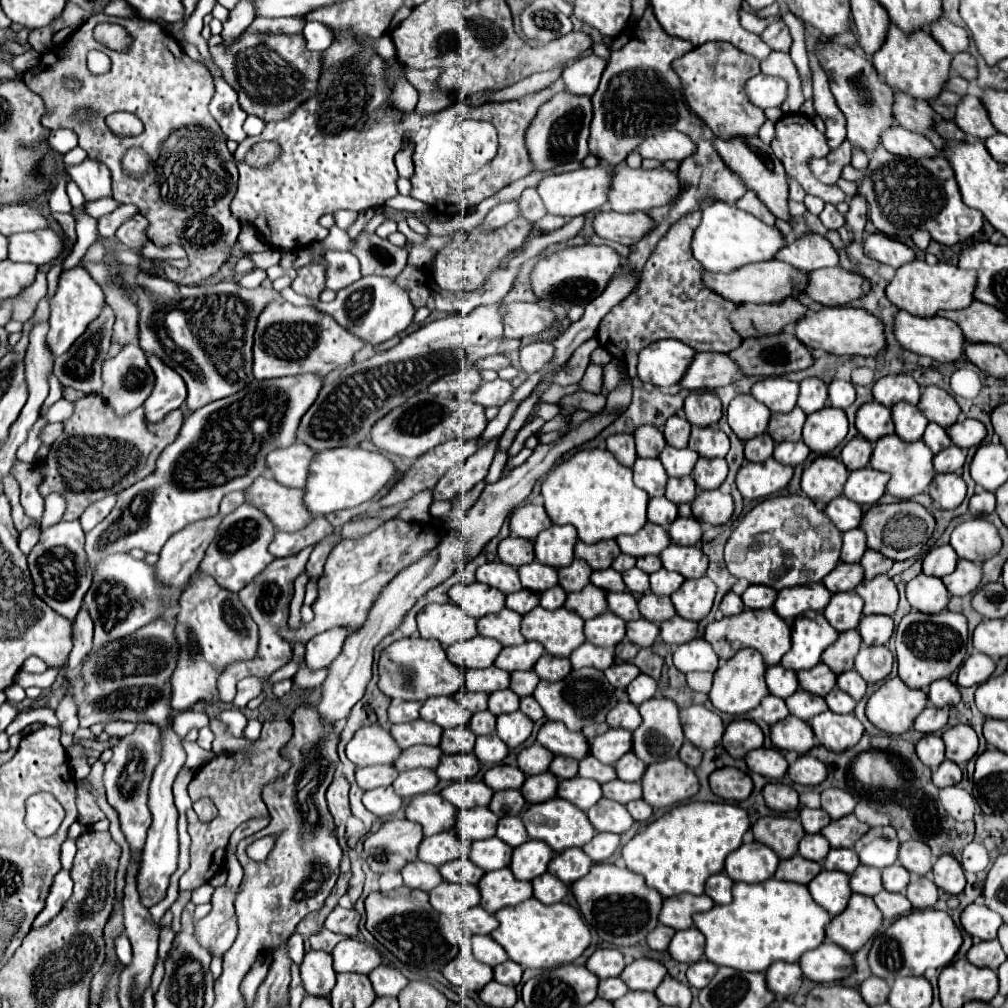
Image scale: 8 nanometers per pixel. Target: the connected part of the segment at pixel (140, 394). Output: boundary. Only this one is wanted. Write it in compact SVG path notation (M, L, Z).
M125 345L115 357L107 359L103 363L103 391L101 391L101 397L113 407L113 411L117 415L125 415L125 413L131 413L133 409L141 407L143 401L149 397L153 389L153 371L149 369L147 365L147 357L145 357L145 351L139 347L139 345Z

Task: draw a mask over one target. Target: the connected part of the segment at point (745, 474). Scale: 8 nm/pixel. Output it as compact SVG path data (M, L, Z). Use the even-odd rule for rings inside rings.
M769 457L763 463L745 461L737 471L735 483L745 499L763 499L787 487L791 477L793 477L791 465L783 465Z

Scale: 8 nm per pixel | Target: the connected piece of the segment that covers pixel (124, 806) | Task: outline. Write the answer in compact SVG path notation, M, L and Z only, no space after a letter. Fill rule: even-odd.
M139 723L131 735L123 737L113 747L113 757L105 763L103 783L107 791L107 801L119 813L121 831L131 849L127 871L135 865L133 855L137 855L145 845L145 835L151 825L151 811L147 807L147 801L149 801L149 783L157 767L157 761L161 761L161 729L153 723Z

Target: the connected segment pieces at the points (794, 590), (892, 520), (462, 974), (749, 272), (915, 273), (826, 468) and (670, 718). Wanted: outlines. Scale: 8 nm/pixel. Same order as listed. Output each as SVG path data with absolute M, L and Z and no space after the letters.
M809 583L803 587L787 587L777 593L773 609L785 621L793 621L795 617L799 617L801 613L809 609L823 611L829 603L829 597L831 593L821 583Z
M897 501L893 505L877 503L863 515L861 529L867 535L869 549L879 551L893 561L905 561L905 559L915 557L923 549L923 545L935 531L935 519L923 505L915 501Z
M463 935L459 939L459 945L459 955L453 961L449 961L441 973L461 991L479 991L493 979L493 969L473 957L471 937Z
M771 259L771 261L763 261L763 263L749 263L749 265L737 267L731 273L703 271L701 281L707 289L713 289L721 297L725 297L737 305L739 303L773 303L773 301L781 301L789 295L797 297L807 285L807 273L801 273L787 263Z
M915 259L915 261L905 263L897 269L895 277L887 285L887 297L893 305L909 311L911 315L931 317L939 309L967 307L973 301L973 281L975 281L973 271L965 271L965 269L947 265L947 263L929 265L923 259Z
M821 455L805 467L801 489L819 509L823 509L831 499L841 495L847 475L849 471L841 461L829 455Z
M653 697L641 707L643 723L633 731L633 751L645 765L677 757L683 745L679 707L665 697Z

